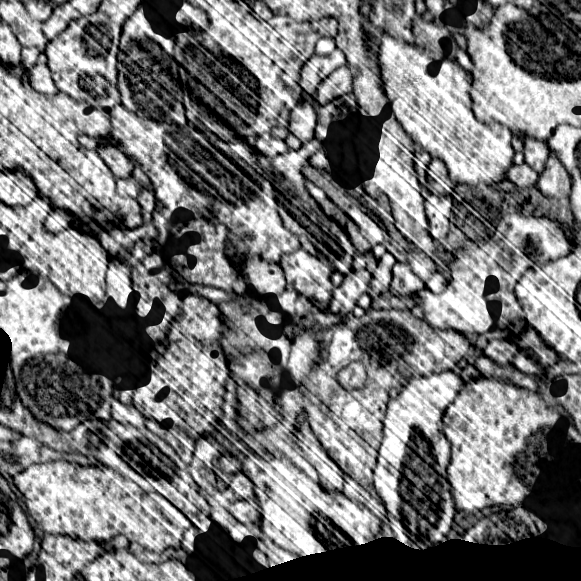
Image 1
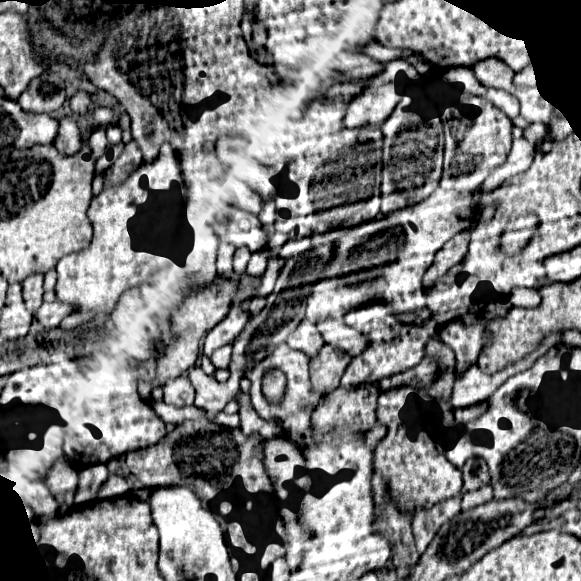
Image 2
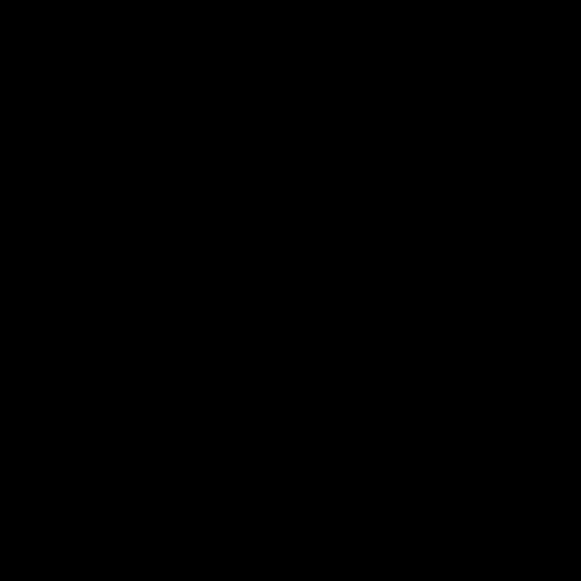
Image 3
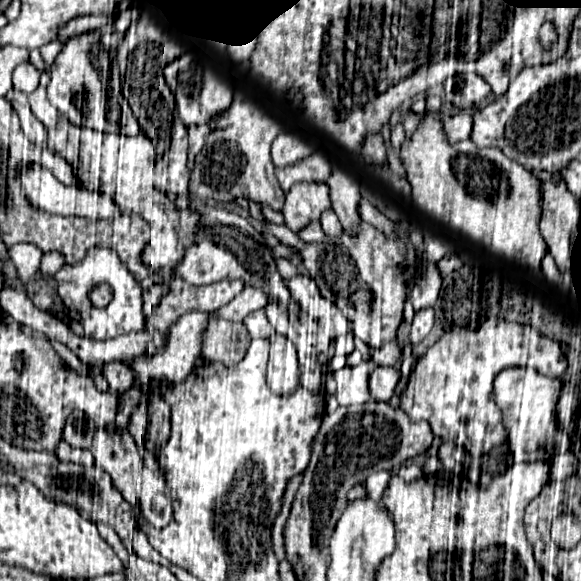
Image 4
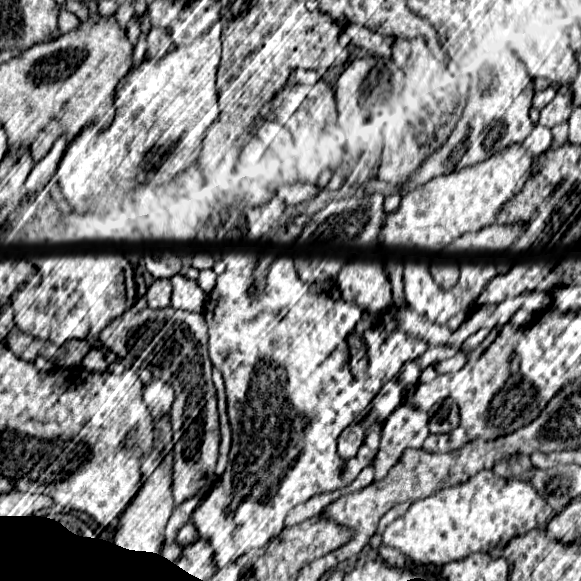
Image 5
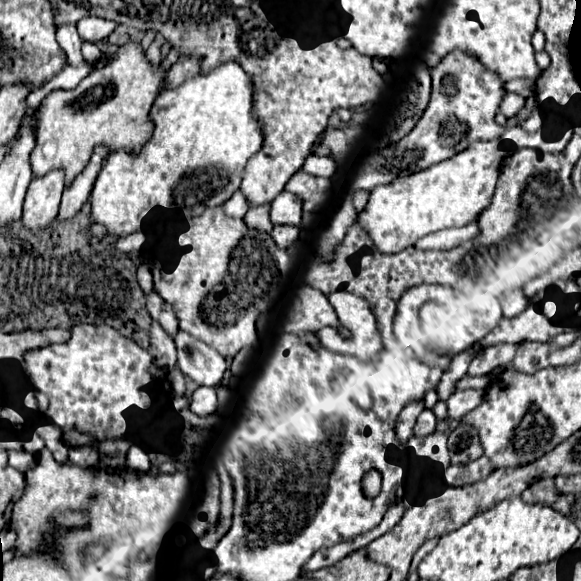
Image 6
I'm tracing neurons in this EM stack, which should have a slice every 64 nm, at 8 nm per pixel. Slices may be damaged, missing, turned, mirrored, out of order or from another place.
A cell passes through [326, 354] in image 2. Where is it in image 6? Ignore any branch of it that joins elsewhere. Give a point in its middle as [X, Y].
[303, 310]

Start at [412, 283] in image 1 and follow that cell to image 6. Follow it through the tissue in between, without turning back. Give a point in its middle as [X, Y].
[205, 402]

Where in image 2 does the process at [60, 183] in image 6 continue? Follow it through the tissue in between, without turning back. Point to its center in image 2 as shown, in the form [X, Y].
[15, 322]

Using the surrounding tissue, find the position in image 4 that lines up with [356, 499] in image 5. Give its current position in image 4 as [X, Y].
[144, 568]

